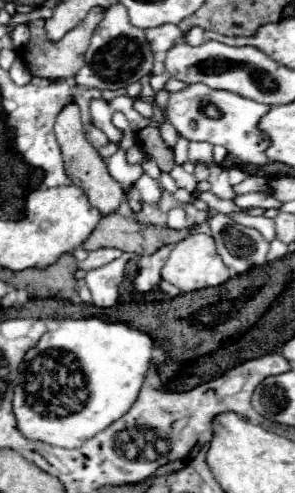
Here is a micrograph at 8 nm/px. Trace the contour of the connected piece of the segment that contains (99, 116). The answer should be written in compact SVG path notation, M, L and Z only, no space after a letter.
M103 99L91 101L91 119L93 119L93 125L99 127L109 137L111 143L119 143L123 133L117 127L113 127L111 115L113 115L113 111L111 111L111 107L109 107L107 101L103 101Z

